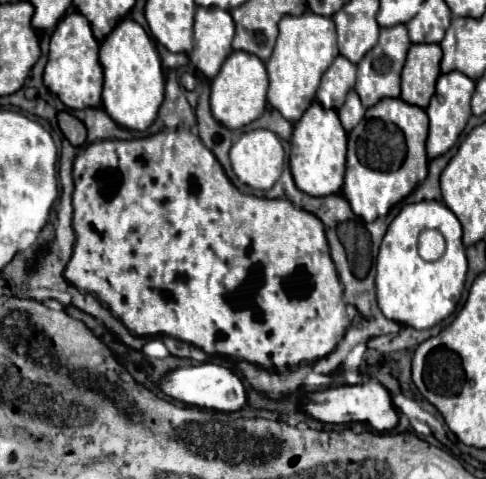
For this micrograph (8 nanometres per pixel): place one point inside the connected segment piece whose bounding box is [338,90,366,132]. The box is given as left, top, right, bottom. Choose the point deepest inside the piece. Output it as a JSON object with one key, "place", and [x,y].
{"place":[351,111]}

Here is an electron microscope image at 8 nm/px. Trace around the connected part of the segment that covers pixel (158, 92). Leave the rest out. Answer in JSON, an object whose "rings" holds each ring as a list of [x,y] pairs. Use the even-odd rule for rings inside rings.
{"rings":[[[126,18],[100,44],[100,64],[104,68],[102,106],[106,108],[108,116],[124,128],[146,130],[156,118],[165,91],[162,62],[159,53],[156,52],[154,40],[138,22]]]}

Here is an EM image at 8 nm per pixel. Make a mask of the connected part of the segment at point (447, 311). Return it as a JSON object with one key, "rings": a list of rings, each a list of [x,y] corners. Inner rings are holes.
{"rings":[[[438,200],[406,204],[388,226],[376,258],[376,296],[382,314],[416,330],[432,328],[448,318],[462,296],[466,280],[466,248],[462,244],[462,226],[454,212]],[[426,228],[440,230],[446,240],[446,252],[436,262],[426,262],[418,254],[418,234]]]}

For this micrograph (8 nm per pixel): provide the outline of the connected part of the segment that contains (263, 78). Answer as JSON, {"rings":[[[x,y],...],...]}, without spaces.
{"rings":[[[232,52],[222,64],[218,76],[212,78],[210,108],[214,112],[214,118],[220,124],[226,124],[226,128],[230,130],[254,122],[266,108],[266,90],[268,90],[268,74],[264,62],[248,52]]]}

